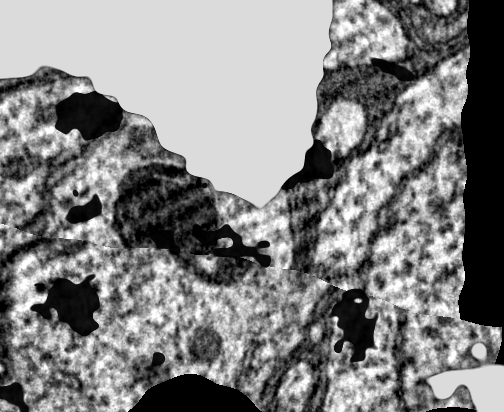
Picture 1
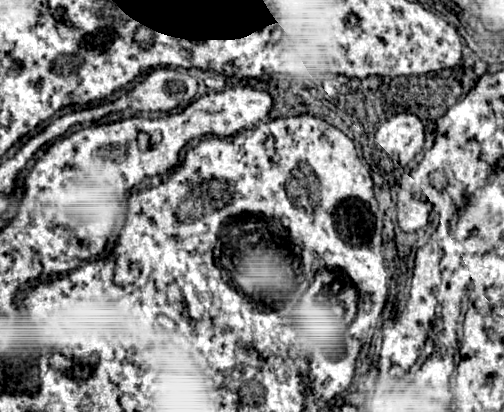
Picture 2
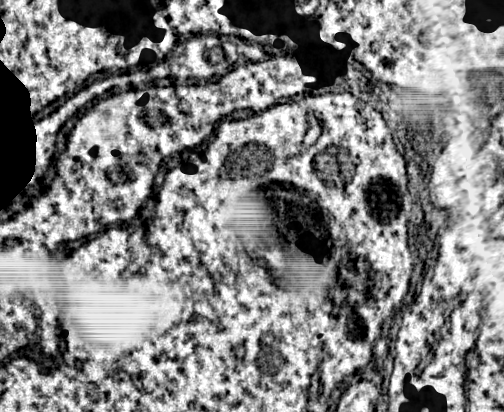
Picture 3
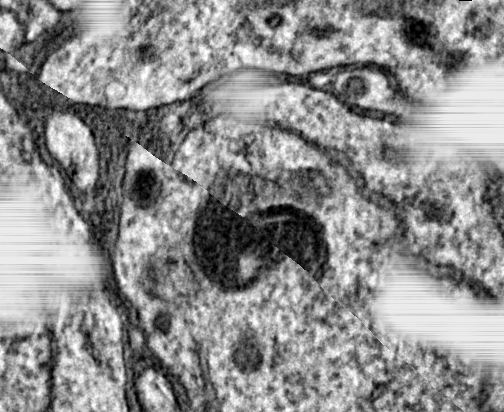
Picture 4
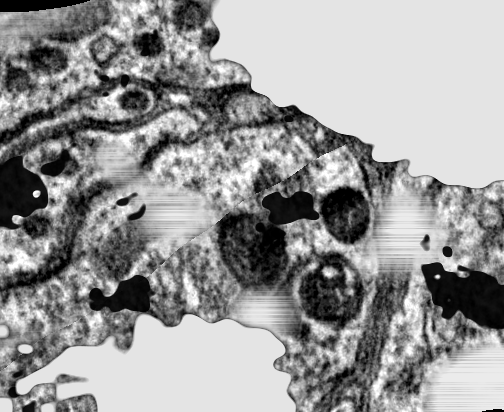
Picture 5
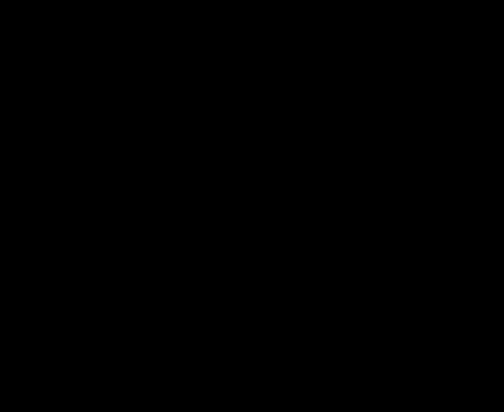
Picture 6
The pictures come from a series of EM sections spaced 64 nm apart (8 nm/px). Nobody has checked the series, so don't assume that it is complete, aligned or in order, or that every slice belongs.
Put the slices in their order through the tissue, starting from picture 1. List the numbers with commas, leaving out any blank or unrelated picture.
1, 4, 3, 2, 5

